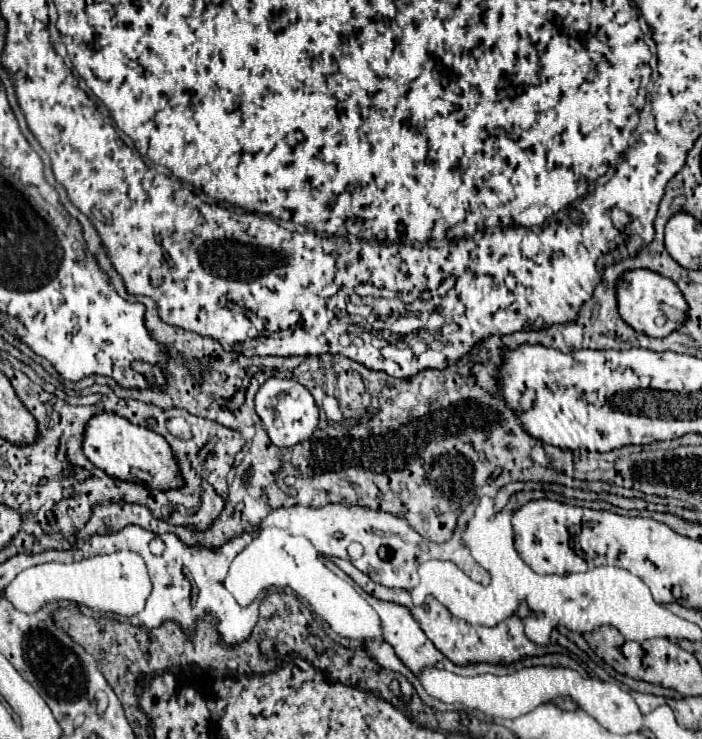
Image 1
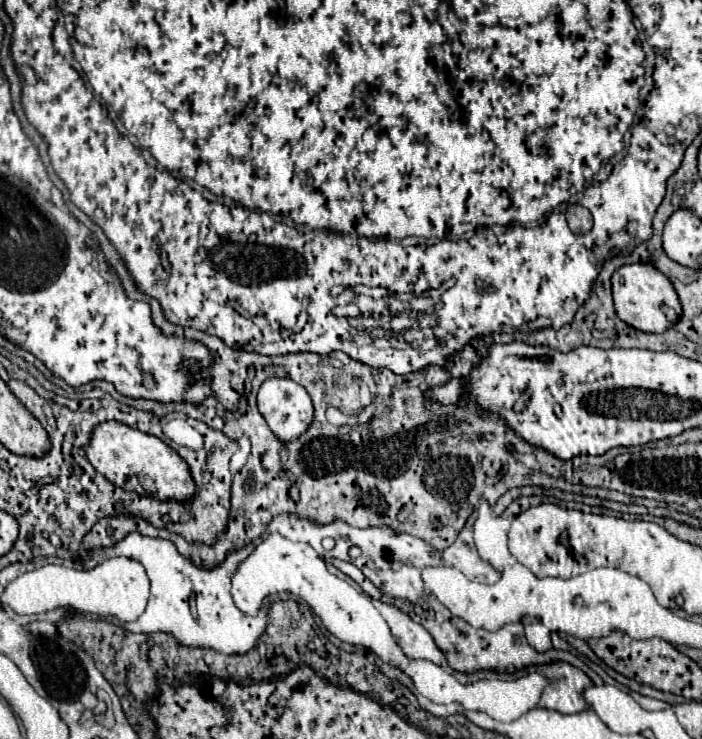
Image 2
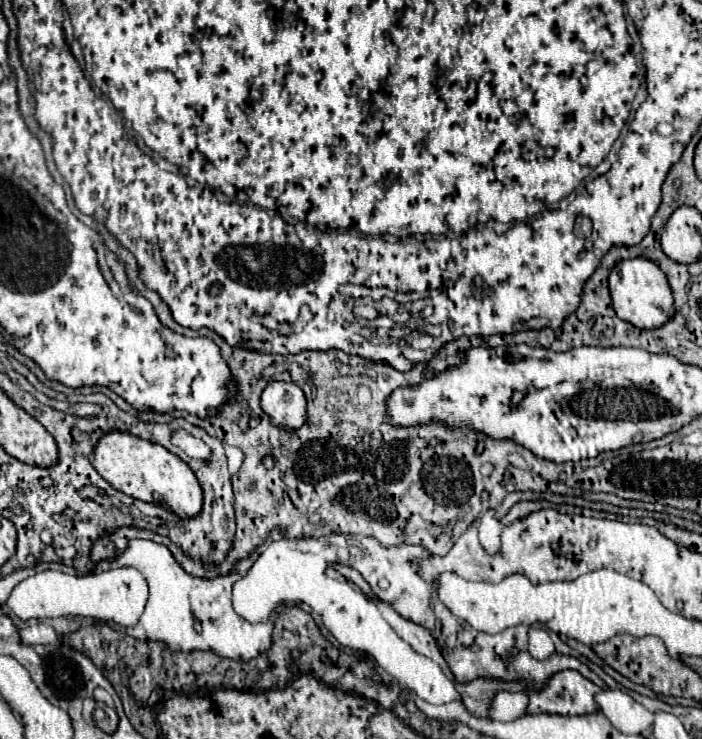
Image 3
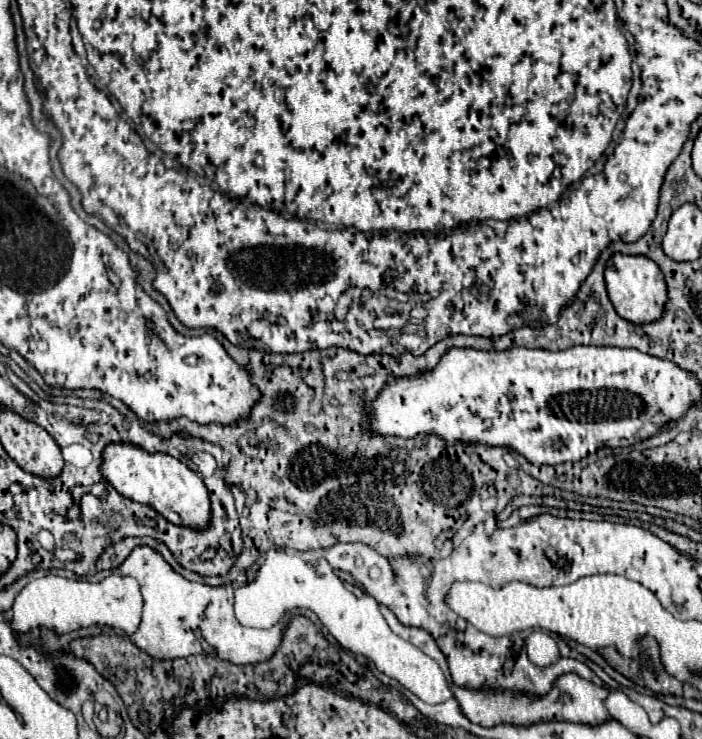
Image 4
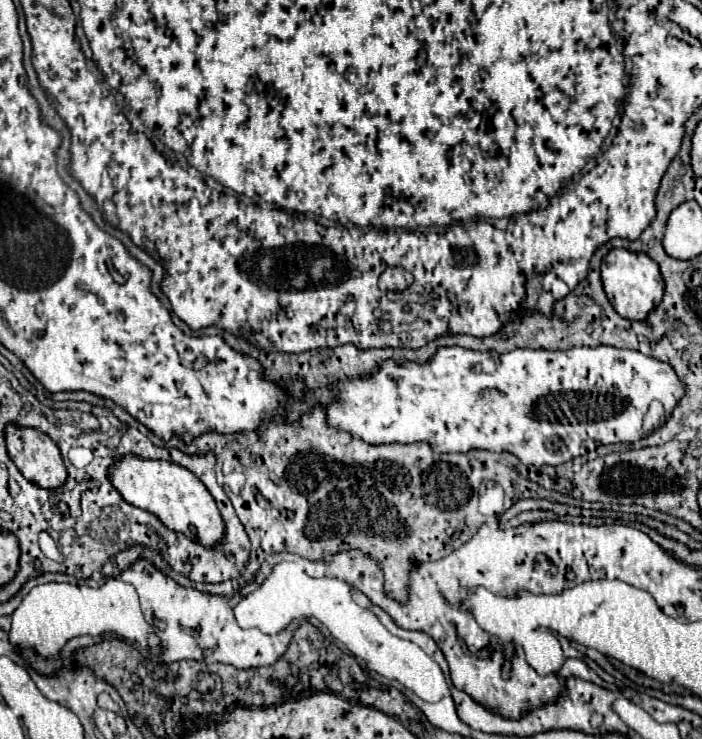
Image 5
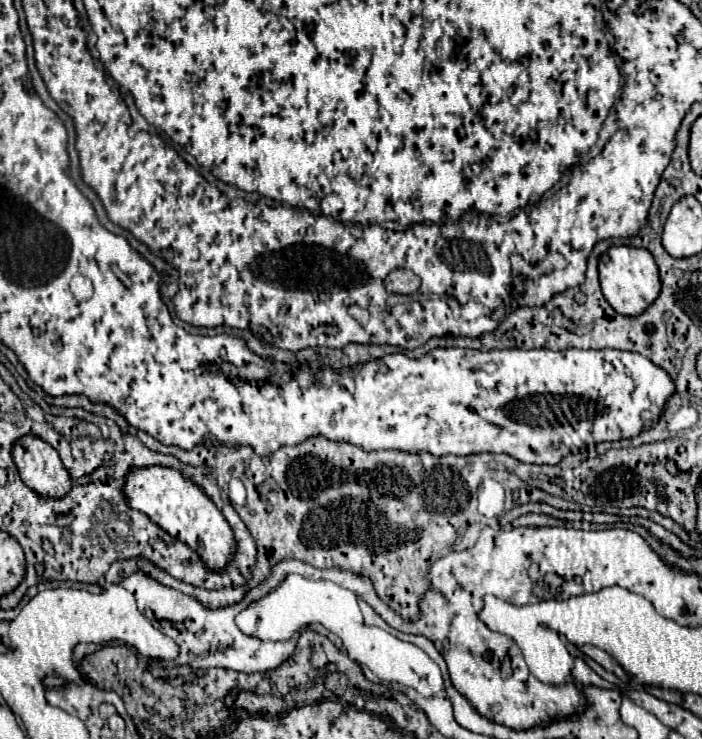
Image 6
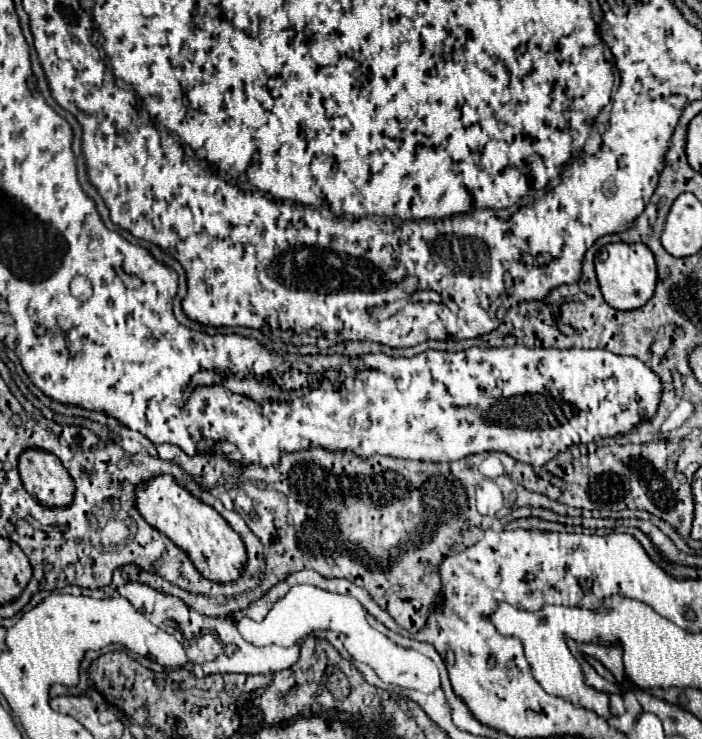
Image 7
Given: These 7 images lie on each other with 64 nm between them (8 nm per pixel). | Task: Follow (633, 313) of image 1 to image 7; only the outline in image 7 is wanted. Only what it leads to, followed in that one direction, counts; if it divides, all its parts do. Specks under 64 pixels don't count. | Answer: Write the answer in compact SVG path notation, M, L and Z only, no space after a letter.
M624 242L608 244L606 252L608 252L608 260L596 262L596 274L598 274L604 300L620 312L642 308L654 296L656 282L658 282L654 254L646 244L624 244Z

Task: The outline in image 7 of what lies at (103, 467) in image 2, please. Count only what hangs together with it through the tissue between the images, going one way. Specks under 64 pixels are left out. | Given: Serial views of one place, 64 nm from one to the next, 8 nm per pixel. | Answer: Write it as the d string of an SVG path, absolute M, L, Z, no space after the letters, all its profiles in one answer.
M160 474L140 482L136 486L136 508L148 524L152 524L176 546L180 546L208 580L230 582L240 576L246 560L246 550L240 536L210 504L204 504L200 498L190 494L176 482L174 476Z

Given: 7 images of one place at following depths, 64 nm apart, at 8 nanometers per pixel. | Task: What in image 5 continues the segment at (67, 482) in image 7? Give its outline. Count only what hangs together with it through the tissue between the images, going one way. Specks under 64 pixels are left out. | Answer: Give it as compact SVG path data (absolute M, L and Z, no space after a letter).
M10 422L4 430L4 436L6 436L6 448L8 448L12 462L18 466L18 470L28 480L40 484L42 488L58 488L60 484L64 484L64 480L68 476L66 466L64 466L58 446L54 444L54 440L48 434L44 434L36 428L26 428L26 426L18 426L18 424Z

